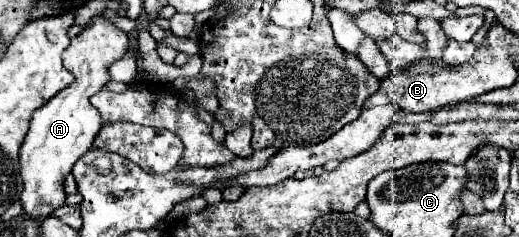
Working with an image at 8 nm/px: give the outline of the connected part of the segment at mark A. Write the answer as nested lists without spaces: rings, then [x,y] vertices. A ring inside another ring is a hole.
[[[96,16],[90,22],[90,28],[72,38],[72,44],[64,50],[64,66],[76,76],[76,80],[34,112],[30,130],[20,148],[20,176],[24,182],[20,202],[24,214],[30,218],[44,220],[54,212],[54,208],[64,204],[64,178],[72,172],[74,162],[90,148],[102,128],[100,112],[90,104],[90,96],[102,90],[102,86],[110,80],[106,68],[116,58],[122,58],[126,48],[128,34],[102,16]]]

